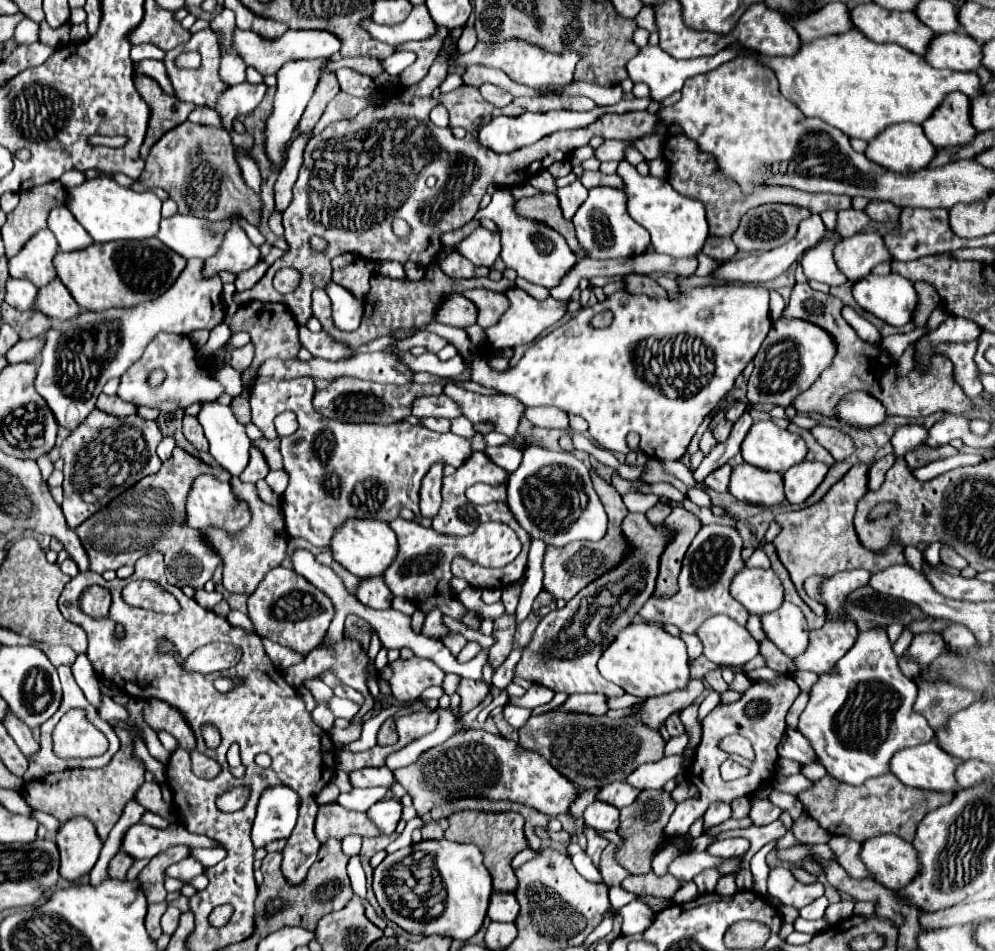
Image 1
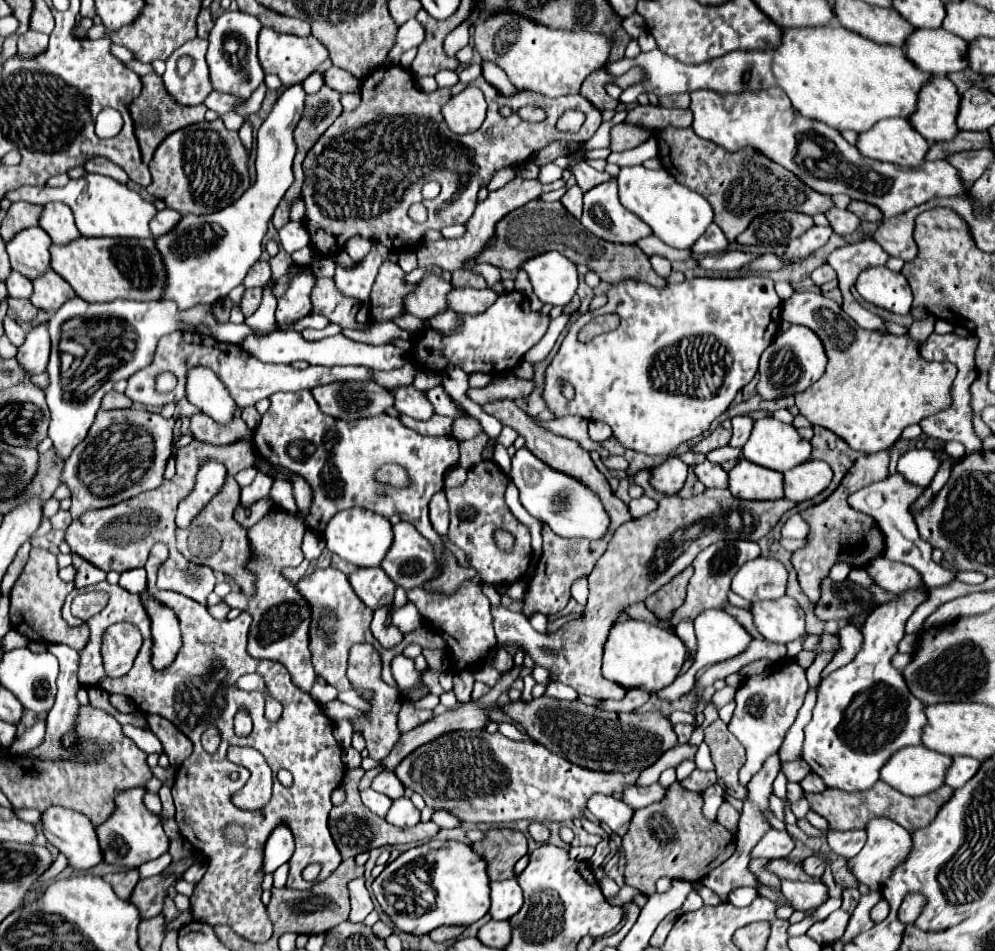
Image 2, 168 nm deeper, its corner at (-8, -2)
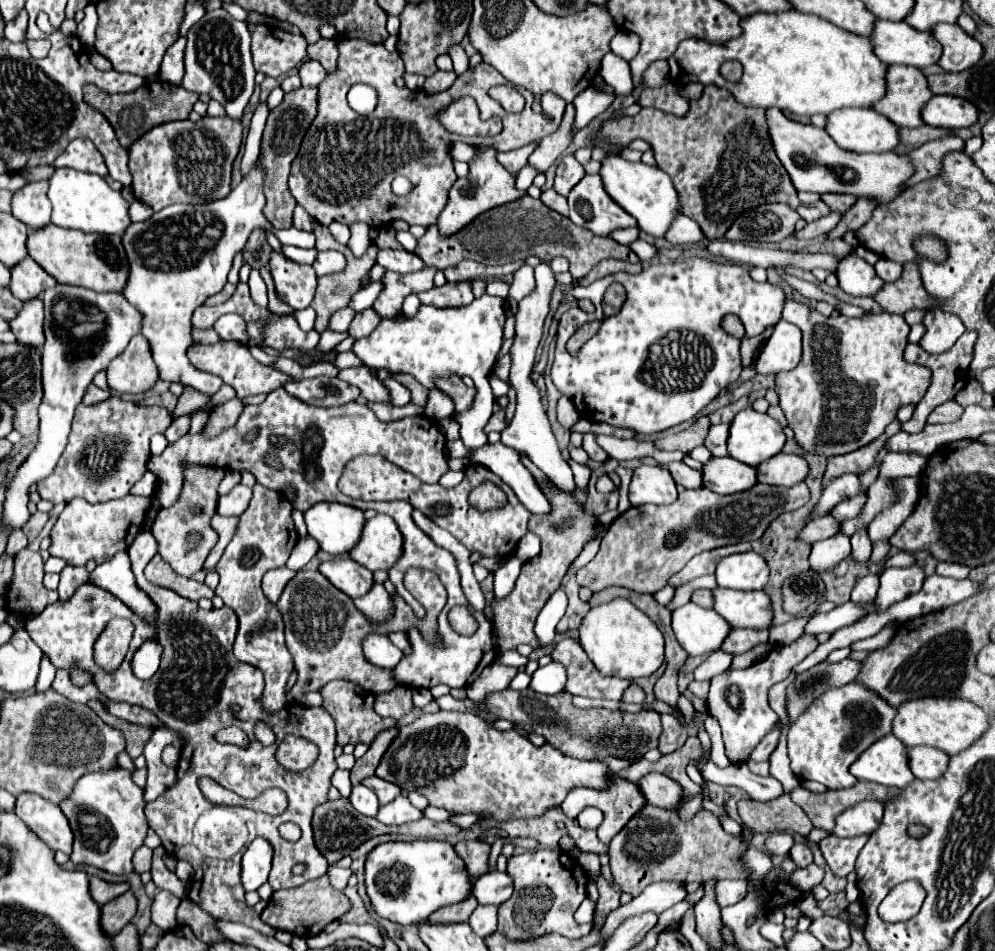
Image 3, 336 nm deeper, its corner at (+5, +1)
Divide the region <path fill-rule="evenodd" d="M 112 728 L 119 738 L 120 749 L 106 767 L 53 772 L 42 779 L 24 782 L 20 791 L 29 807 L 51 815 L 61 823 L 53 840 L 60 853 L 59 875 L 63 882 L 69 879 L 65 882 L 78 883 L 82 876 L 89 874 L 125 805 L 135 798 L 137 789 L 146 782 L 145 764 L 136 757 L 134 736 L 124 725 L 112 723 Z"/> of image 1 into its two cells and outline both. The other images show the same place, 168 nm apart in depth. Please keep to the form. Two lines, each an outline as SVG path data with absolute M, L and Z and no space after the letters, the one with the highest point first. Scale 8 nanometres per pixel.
M112 723L112 728L120 741L120 749L106 767L99 769L71 769L53 772L42 779L24 782L20 795L34 810L45 812L64 823L75 816L89 819L101 840L107 840L109 832L117 824L127 802L135 798L137 789L146 780L145 764L136 757L134 736L127 728Z
M75 816L64 821L53 837L60 853L61 881L78 883L97 863L104 840L99 838L93 823L86 817Z

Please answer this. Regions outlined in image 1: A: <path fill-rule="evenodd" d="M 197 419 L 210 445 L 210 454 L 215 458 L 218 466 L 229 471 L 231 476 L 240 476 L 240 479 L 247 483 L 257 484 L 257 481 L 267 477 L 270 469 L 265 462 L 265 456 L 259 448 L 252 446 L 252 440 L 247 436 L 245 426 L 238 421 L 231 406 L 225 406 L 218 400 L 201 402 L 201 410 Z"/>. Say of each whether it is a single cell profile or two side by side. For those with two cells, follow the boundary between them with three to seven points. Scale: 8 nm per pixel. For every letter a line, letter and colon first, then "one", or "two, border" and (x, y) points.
A: two, border (252, 446), (249, 449), (246, 467), (240, 475)

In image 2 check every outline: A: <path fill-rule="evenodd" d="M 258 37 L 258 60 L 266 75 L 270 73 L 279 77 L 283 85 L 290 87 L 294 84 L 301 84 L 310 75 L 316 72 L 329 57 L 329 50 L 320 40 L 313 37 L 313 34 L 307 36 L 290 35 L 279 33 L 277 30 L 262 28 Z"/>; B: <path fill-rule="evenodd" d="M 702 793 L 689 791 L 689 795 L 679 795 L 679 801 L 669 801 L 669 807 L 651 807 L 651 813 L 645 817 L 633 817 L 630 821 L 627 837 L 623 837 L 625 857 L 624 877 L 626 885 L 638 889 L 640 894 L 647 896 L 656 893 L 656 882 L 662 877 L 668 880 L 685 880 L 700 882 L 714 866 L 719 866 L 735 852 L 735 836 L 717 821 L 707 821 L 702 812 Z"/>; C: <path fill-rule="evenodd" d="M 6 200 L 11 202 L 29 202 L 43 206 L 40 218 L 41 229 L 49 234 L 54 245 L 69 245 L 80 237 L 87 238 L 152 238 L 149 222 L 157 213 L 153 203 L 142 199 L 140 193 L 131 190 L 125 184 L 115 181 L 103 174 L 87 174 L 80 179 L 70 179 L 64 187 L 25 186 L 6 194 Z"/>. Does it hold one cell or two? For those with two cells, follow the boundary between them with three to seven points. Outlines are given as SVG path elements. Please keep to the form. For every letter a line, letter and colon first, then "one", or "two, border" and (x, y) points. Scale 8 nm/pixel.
A: one
B: one
C: two, border (43, 207), (49, 201), (64, 202), (72, 212), (74, 224), (82, 236)

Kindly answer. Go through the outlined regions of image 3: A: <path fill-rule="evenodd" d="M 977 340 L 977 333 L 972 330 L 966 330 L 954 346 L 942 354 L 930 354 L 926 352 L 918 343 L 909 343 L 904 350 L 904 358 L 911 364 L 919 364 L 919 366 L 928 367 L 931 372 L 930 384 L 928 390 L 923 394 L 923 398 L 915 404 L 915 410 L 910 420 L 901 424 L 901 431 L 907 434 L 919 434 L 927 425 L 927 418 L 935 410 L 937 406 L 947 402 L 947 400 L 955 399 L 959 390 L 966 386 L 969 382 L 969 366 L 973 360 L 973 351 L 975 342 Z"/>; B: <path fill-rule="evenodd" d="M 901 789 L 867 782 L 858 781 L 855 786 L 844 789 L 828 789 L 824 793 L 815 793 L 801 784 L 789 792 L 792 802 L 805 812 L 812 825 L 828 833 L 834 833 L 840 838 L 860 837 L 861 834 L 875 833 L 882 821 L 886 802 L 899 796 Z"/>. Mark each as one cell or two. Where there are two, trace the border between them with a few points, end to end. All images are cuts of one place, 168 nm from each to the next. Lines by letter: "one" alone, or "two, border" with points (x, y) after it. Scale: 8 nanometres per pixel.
A: one
B: two, border (884, 805), (873, 798), (858, 801), (844, 809), (834, 819), (832, 832)

